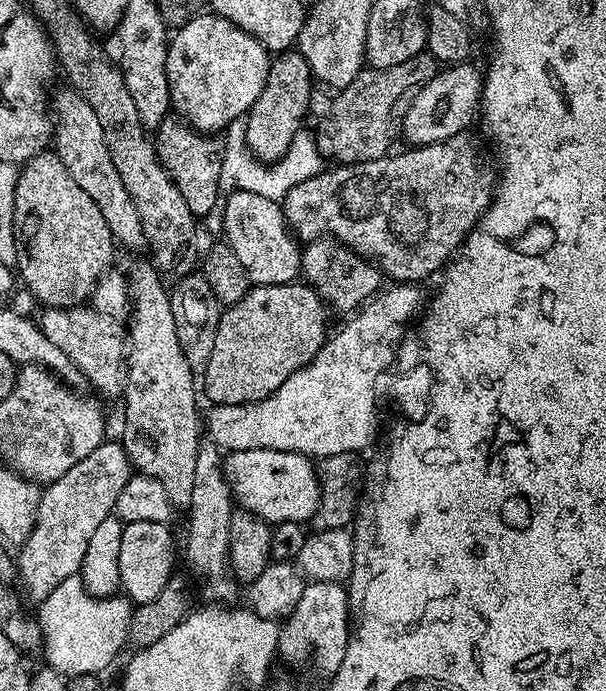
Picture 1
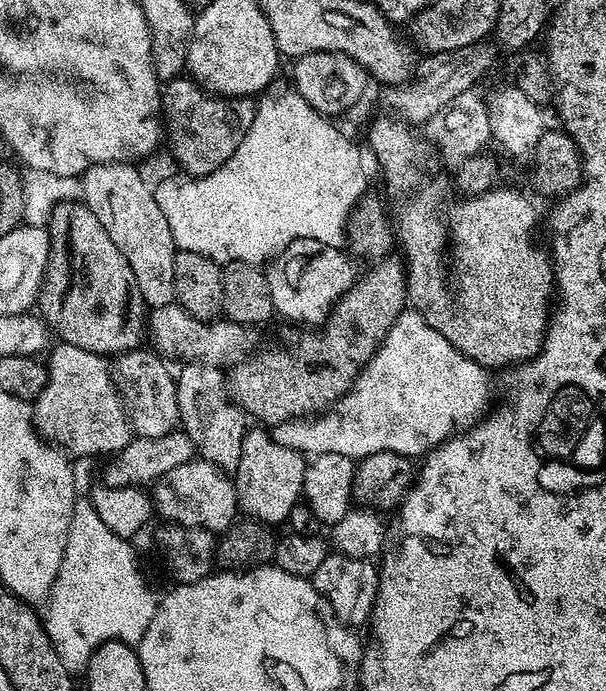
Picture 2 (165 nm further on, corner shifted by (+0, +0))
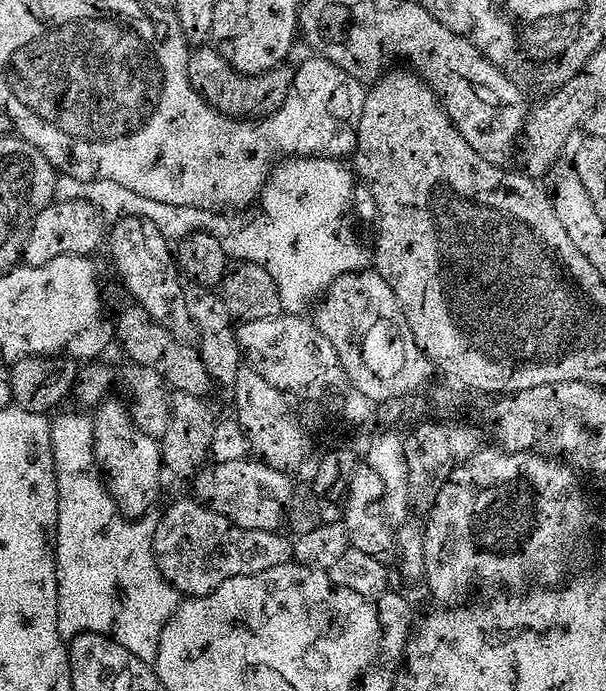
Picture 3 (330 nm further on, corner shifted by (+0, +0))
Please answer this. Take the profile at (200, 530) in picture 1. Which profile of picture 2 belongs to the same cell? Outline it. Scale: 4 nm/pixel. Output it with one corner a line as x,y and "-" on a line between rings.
186,364
179,370
180,376
178,372
175,377
179,427
190,438
199,459
224,474
235,473
238,458
242,458
246,416
226,389
225,373
215,364

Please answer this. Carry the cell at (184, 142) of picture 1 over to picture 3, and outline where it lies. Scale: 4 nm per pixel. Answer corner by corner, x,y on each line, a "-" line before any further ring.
196,46
188,53
188,81
212,108
217,108
227,116
234,116
237,120
251,120
277,112
286,102
294,71
293,65
290,65
285,62
276,68
259,72
256,76
248,76
229,66
228,60
215,47

